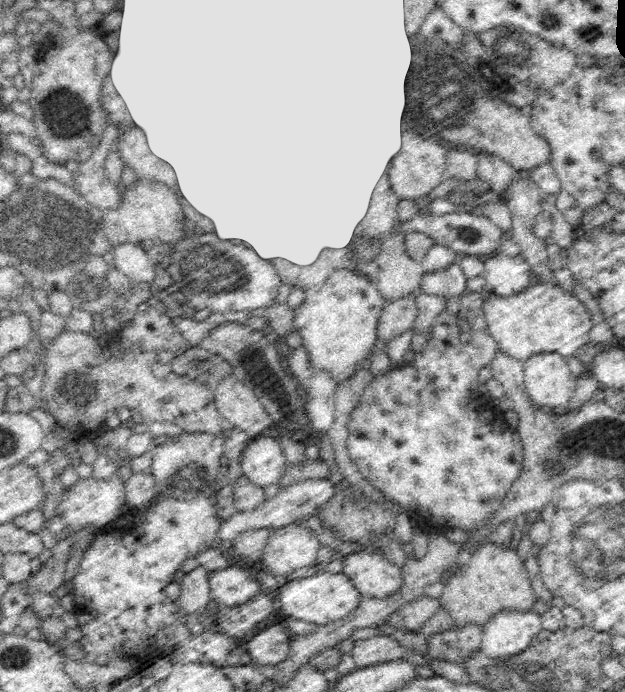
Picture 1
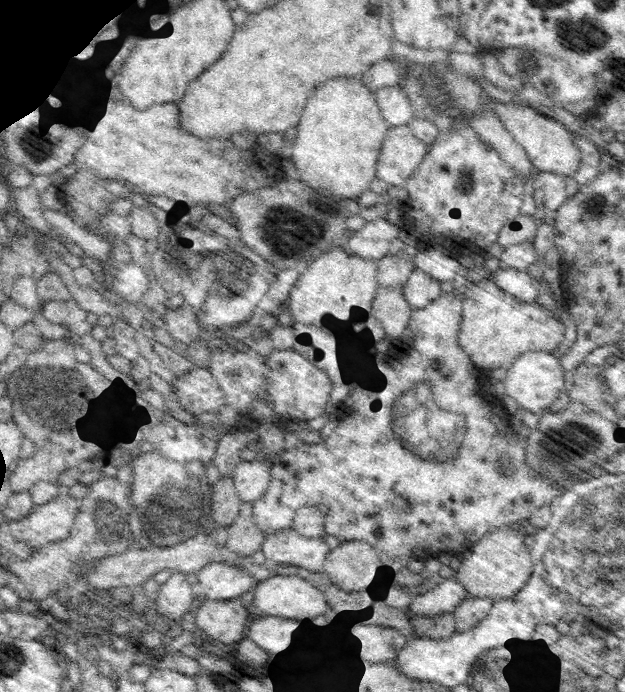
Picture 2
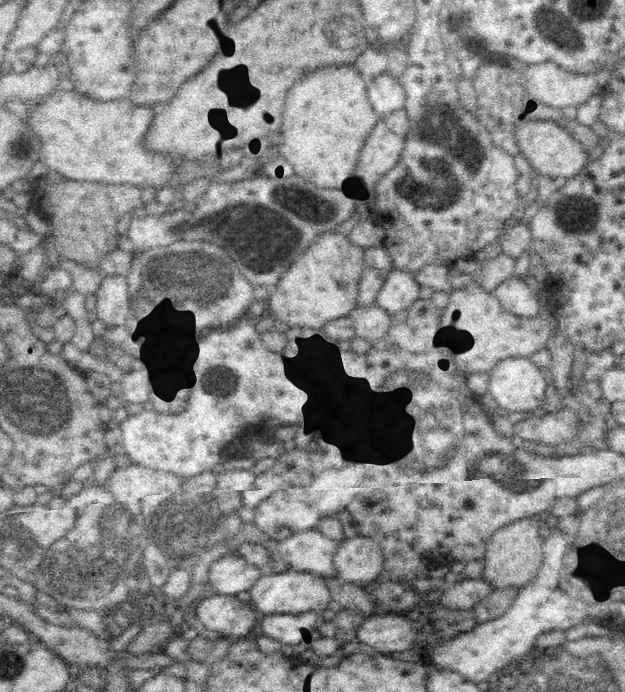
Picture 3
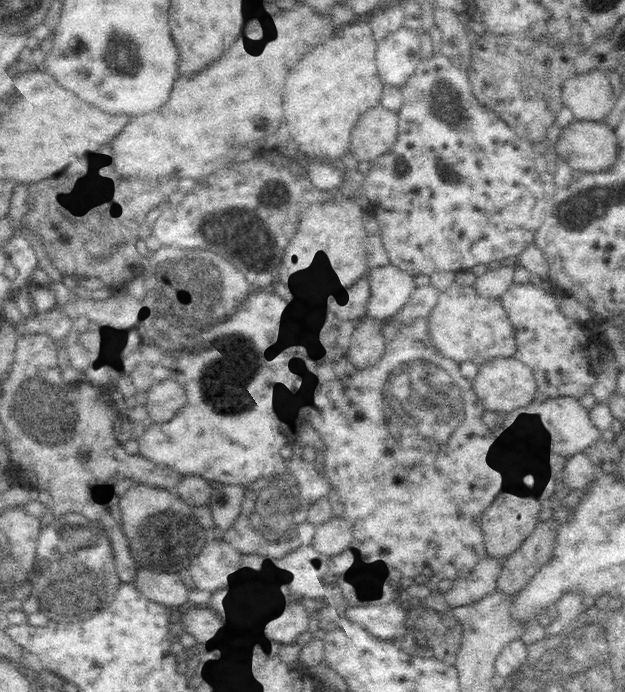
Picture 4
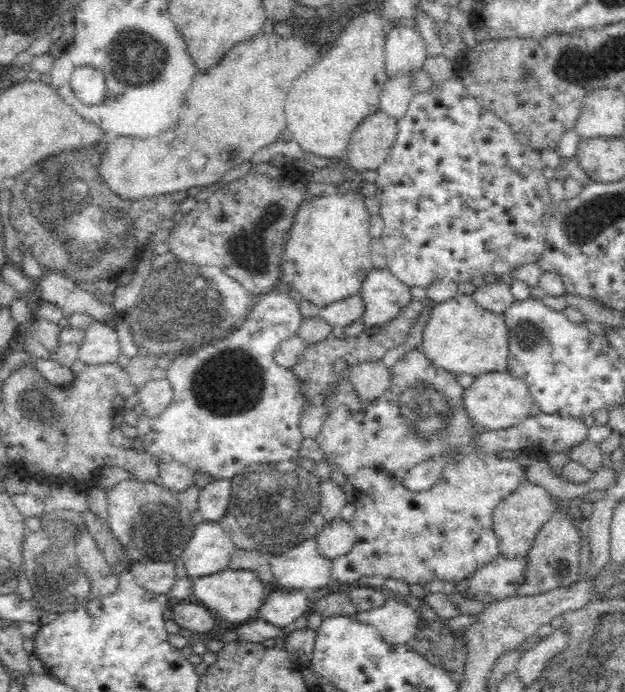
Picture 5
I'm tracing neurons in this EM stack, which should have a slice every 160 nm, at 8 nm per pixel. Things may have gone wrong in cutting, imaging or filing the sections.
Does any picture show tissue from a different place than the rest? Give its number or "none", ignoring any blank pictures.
none

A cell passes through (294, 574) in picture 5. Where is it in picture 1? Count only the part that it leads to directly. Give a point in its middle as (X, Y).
(289, 547)

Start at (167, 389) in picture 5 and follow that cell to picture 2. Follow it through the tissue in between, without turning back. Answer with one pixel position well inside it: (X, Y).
(197, 392)

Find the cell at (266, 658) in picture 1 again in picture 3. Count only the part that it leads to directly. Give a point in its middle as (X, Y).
(290, 629)

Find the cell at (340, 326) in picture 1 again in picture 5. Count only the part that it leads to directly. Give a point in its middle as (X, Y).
(328, 254)

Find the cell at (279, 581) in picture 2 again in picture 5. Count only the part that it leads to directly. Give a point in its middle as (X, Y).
(234, 595)

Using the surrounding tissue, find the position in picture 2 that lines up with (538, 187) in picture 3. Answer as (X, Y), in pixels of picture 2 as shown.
(550, 186)

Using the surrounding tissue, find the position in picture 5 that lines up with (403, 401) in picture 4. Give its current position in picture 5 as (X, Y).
(408, 409)

